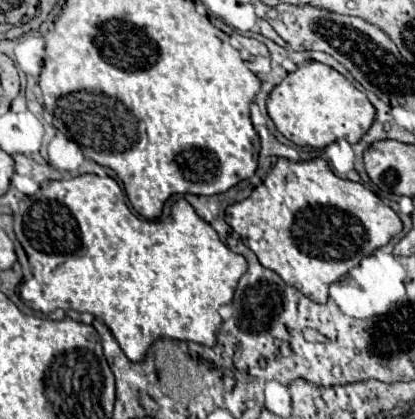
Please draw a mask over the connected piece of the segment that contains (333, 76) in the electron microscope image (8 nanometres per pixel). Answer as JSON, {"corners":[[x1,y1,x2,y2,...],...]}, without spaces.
{"corners":[[309,61,289,73,269,95,267,111,275,127,293,143,323,149,337,139,357,143,375,119,375,107,367,95,355,89,341,73,329,65]]}

